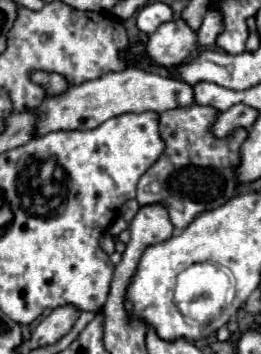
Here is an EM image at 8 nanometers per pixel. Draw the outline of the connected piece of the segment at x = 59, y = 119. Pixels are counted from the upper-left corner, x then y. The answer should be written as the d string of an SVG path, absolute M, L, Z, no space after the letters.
M128 65L120 73L106 73L96 81L86 81L82 85L74 85L56 97L46 97L38 107L40 125L36 125L36 137L46 135L50 131L60 129L94 129L110 117L122 113L142 113L142 111L168 111L172 107L190 107L194 105L194 89L192 85L164 77L158 73L142 71Z

